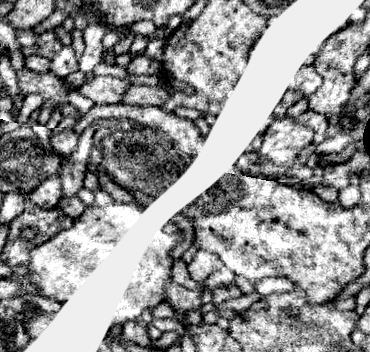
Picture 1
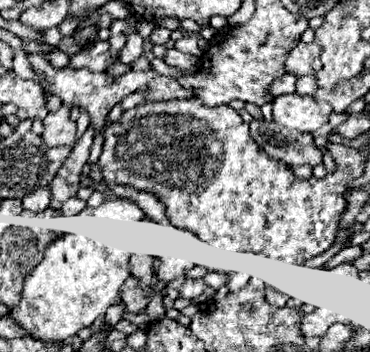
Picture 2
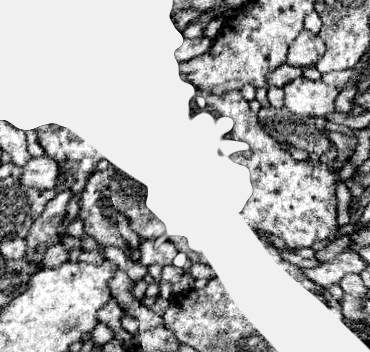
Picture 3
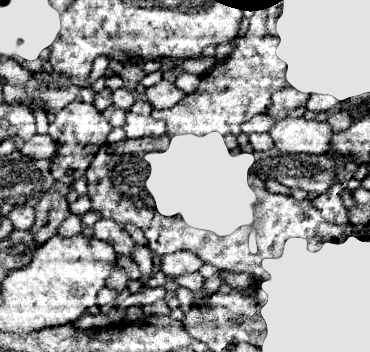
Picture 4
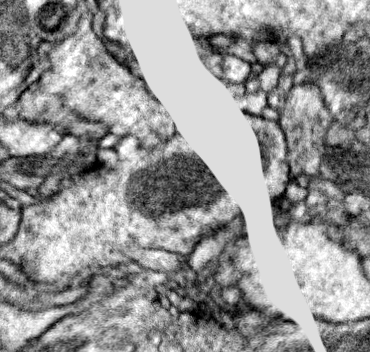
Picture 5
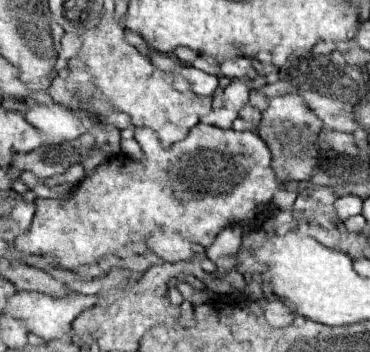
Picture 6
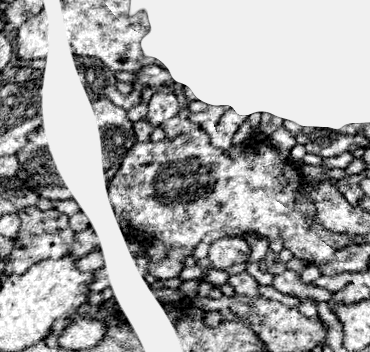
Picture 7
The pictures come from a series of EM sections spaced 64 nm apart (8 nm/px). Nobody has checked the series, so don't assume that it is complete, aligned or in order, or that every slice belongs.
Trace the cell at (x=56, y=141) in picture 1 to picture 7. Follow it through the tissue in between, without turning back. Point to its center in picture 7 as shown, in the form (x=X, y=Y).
(x=7, y=167)

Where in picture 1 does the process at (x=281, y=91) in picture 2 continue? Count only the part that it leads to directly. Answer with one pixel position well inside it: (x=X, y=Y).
(x=289, y=98)

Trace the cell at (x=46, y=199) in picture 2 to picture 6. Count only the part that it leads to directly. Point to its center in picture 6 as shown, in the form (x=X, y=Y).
(x=348, y=206)

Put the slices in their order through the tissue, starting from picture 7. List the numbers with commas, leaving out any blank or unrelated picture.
7, 6, 5, 4, 3, 2, 1

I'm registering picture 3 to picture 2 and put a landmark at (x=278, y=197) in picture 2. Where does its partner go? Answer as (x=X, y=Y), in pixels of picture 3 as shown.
(x=282, y=177)

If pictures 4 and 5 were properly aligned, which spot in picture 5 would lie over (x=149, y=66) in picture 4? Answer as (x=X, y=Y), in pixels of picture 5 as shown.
(x=247, y=42)

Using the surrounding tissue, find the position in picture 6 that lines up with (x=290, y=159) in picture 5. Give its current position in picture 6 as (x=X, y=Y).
(x=276, y=165)

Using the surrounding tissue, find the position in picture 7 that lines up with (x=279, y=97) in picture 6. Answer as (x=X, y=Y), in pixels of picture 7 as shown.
(x=117, y=105)

